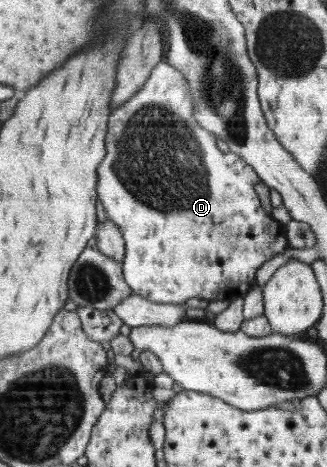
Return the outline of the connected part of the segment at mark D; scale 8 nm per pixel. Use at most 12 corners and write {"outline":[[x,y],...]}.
{"outline":[[166,60],[98,193],[161,304],[243,299],[288,247]]}

